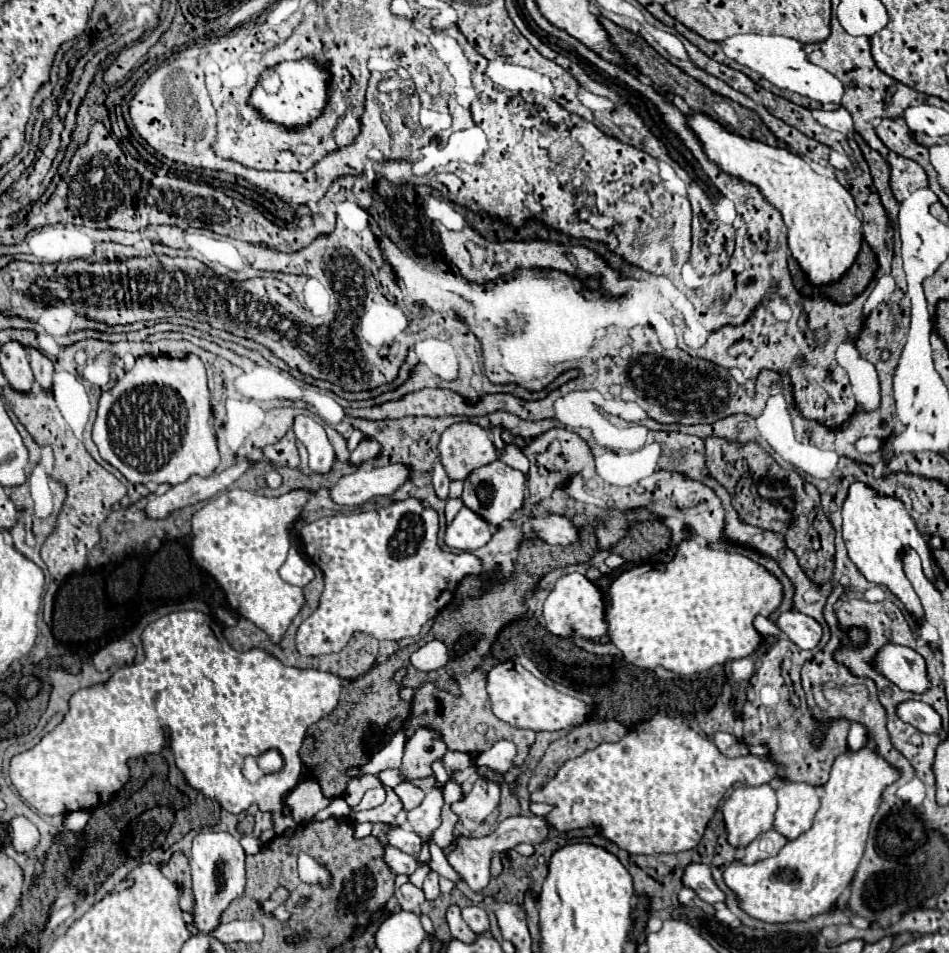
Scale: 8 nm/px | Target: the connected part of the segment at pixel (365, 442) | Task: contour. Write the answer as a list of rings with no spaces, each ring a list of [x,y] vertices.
[[[362,439],[362,441],[358,443],[358,447],[352,451],[350,461],[356,463],[356,465],[360,465],[362,461],[378,455],[378,451],[380,451],[380,447],[378,447],[378,441],[376,441],[376,439]]]

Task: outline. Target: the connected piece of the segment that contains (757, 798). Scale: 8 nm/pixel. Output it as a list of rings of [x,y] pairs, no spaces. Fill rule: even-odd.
[[[768,783],[760,787],[734,789],[722,807],[728,841],[734,847],[746,847],[760,833],[772,829],[776,813],[776,789]]]

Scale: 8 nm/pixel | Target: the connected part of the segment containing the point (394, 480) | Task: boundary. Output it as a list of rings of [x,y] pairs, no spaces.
[[[390,463],[390,467],[358,469],[344,475],[332,489],[330,497],[340,505],[360,505],[378,495],[392,495],[410,479],[410,467]]]

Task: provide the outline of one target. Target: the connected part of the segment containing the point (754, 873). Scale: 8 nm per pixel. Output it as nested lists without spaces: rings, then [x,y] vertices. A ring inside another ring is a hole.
[[[870,741],[858,751],[848,749],[848,751],[840,753],[834,759],[828,783],[822,785],[822,789],[820,789],[822,805],[814,817],[814,825],[806,833],[802,833],[798,839],[788,841],[780,849],[778,855],[774,855],[770,859],[762,859],[752,865],[744,865],[740,861],[734,861],[724,871],[726,885],[740,897],[740,907],[748,915],[762,919],[762,921],[768,921],[768,923],[804,921],[804,919],[810,919],[814,915],[828,911],[838,901],[844,887],[848,885],[848,881],[856,873],[856,867],[864,855],[872,817],[882,803],[882,791],[898,779],[900,779],[900,771],[892,763],[882,759],[882,755],[878,755],[878,751],[874,751],[874,743],[870,743]]]

